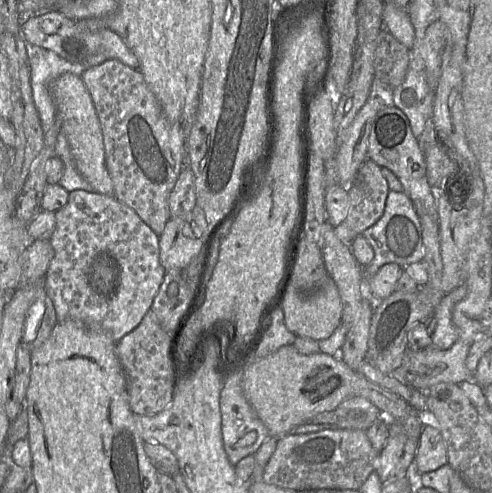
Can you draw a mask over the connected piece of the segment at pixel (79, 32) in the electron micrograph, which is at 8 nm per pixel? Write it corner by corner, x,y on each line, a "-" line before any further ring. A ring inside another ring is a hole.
59,11
37,13
19,26
19,33
28,45
42,47
53,51
63,59
84,64
88,67
115,59
126,66
138,69
139,62
124,41
110,29
90,31
82,20
75,20

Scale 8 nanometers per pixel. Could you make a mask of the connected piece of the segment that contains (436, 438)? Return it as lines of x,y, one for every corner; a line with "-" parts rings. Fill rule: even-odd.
430,421
422,429
412,473
427,473
448,464
447,446
440,429

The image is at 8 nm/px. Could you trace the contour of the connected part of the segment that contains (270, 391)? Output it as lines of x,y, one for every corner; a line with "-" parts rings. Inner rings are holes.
292,345
282,346
263,358
254,357
243,371
242,388
245,398
267,427
270,436
277,438
324,412
335,410
352,397
366,398
389,421
398,421
415,412
403,398
369,381
340,358
321,352
304,355

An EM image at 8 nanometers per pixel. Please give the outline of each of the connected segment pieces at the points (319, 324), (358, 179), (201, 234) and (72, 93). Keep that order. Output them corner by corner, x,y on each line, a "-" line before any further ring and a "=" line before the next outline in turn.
332,278
330,282
310,293
302,292
289,285
284,296
282,309
285,325
292,333
315,341
330,337
342,321
342,302
=
366,159
348,189
349,207
344,223
353,231
354,238
361,235
380,219
385,209
389,191
388,183
381,173
381,167
374,161
=
197,205
181,217
170,218
160,234
160,262
168,271
183,271
201,251
208,223
=
64,73
49,83
49,92
56,108
59,133
66,135
78,172
89,182
93,192
114,195
113,182
106,167
101,124
82,78

